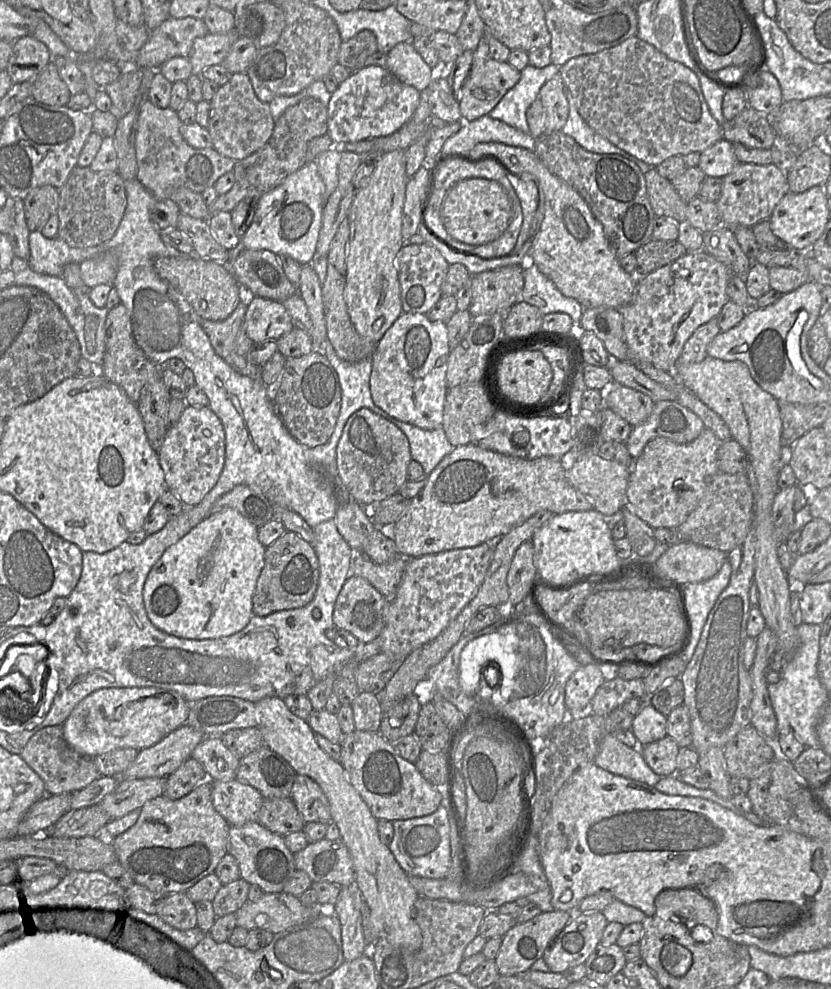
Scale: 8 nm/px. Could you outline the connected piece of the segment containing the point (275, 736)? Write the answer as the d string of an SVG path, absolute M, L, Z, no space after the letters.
M265 697L258 702L255 703L256 706L256 713L258 717L258 728L262 734L264 744L268 746L272 751L276 752L280 756L282 756L295 770L296 774L301 774L301 775L306 775L310 778L312 778L316 783L319 784L319 786L322 788L324 794L326 795L329 804L330 804L330 812L331 812L331 822L334 822L339 830L340 830L340 835L341 839L344 841L346 844L350 855L352 857L353 865L354 865L354 871L355 871L355 881L357 883L357 886L359 887L361 894L363 896L363 899L368 903L371 911L371 923L372 926L375 928L375 939L378 938L384 938L386 939L389 943L400 947L402 950L409 950L412 952L416 952L417 950L420 949L421 944L422 944L422 933L421 929L418 926L416 922L416 911L415 911L415 902L417 901L419 894L415 890L415 888L411 885L409 882L409 876L407 873L401 868L399 863L396 861L394 855L392 854L390 848L388 845L384 844L379 836L378 832L378 821L377 819L373 816L370 808L366 804L366 802L362 799L361 795L359 792L354 788L354 786L350 783L348 775L346 773L346 770L344 769L343 765L340 763L340 761L334 760L332 757L330 757L317 743L315 739L315 733L309 726L308 722L299 718L298 716L294 715L290 709L286 706L285 701L282 698L279 697Z

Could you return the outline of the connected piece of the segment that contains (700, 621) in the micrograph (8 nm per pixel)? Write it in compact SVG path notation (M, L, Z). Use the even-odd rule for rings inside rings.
M727 560L711 579L685 585L686 608L692 626L688 648L696 648L709 612L719 595L728 586L731 572L731 564Z

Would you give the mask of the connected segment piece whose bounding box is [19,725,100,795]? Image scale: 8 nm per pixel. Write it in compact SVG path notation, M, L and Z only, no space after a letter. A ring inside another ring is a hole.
M62 725L48 726L37 731L19 755L43 780L46 795L76 792L100 776L93 757L78 753L66 742Z

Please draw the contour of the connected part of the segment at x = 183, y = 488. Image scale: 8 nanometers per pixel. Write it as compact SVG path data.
M186 405L179 420L168 427L157 453L165 475L166 489L173 492L186 507L193 507L215 486L222 472L225 463L222 423L208 406Z

